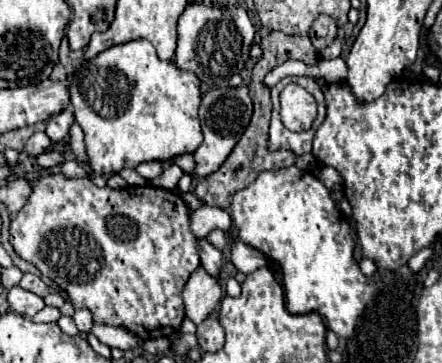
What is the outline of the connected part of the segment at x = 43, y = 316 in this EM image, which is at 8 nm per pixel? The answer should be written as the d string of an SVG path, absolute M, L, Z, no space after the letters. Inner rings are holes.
M44 307L40 313L36 313L34 317L32 317L34 321L38 321L38 323L50 323L50 321L58 321L60 319L60 311L56 309L56 307Z

